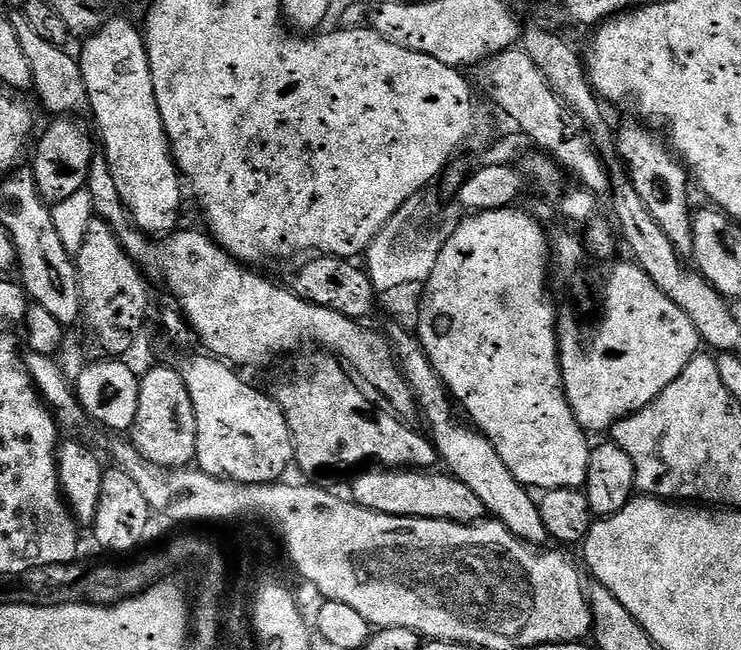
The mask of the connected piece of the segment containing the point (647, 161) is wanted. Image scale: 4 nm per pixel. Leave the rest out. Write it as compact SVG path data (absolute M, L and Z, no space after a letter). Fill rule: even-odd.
M635 123L624 124L615 133L619 159L628 171L634 190L638 190L638 198L646 202L646 210L654 214L654 222L658 222L666 238L670 238L670 246L674 246L682 258L688 258L688 255L691 257L697 247L698 236L692 230L693 209L688 209L690 173L674 155L671 147L648 129L651 127Z

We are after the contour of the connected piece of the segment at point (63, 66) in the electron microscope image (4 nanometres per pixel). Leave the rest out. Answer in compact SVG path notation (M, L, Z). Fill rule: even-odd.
M13 11L10 19L14 30L18 33L18 43L21 44L26 58L30 61L32 88L40 99L41 106L46 111L53 112L51 115L56 118L72 118L80 114L76 112L87 113L89 111L88 95L79 59L73 53L71 56L67 47L59 48L43 40L30 26L30 22L26 22L23 11Z

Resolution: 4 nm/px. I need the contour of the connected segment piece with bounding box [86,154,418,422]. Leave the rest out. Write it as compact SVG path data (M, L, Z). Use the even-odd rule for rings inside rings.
M102 154L93 155L86 187L92 199L93 213L99 219L106 221L114 230L114 234L118 234L122 246L130 254L133 262L140 267L145 277L153 281L154 279L161 280L168 287L169 294L176 299L175 307L188 321L189 329L194 333L195 339L197 336L204 343L205 353L232 366L245 364L246 367L252 368L255 364L278 355L279 352L292 352L299 344L312 343L312 346L319 346L323 351L330 352L343 361L369 389L377 388L388 399L387 407L401 420L412 422L412 419L418 416L418 403L414 389L402 371L391 343L385 337L384 340L380 336L372 337L363 328L365 326L363 323L346 318L329 308L311 304L309 300L297 296L291 287L279 288L278 285L271 284L266 277L256 273L259 271L245 270L240 261L235 260L225 248L221 248L207 231L183 232L180 230L163 238L150 238L148 233L141 232L133 224L128 208L118 194L114 174L110 174L108 159Z

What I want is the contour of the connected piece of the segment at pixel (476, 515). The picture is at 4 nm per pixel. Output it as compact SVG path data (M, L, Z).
M376 470L364 472L352 484L351 499L368 508L391 516L417 516L431 520L453 520L474 524L485 519L482 501L470 486L440 470Z

